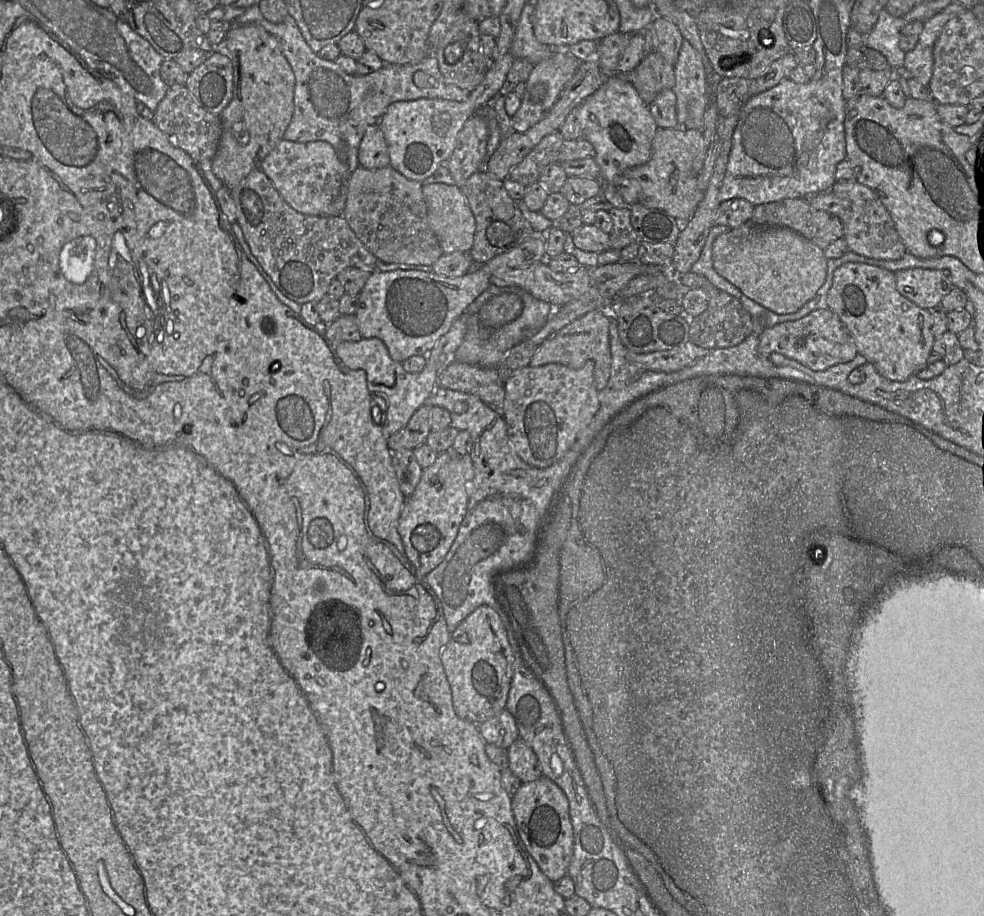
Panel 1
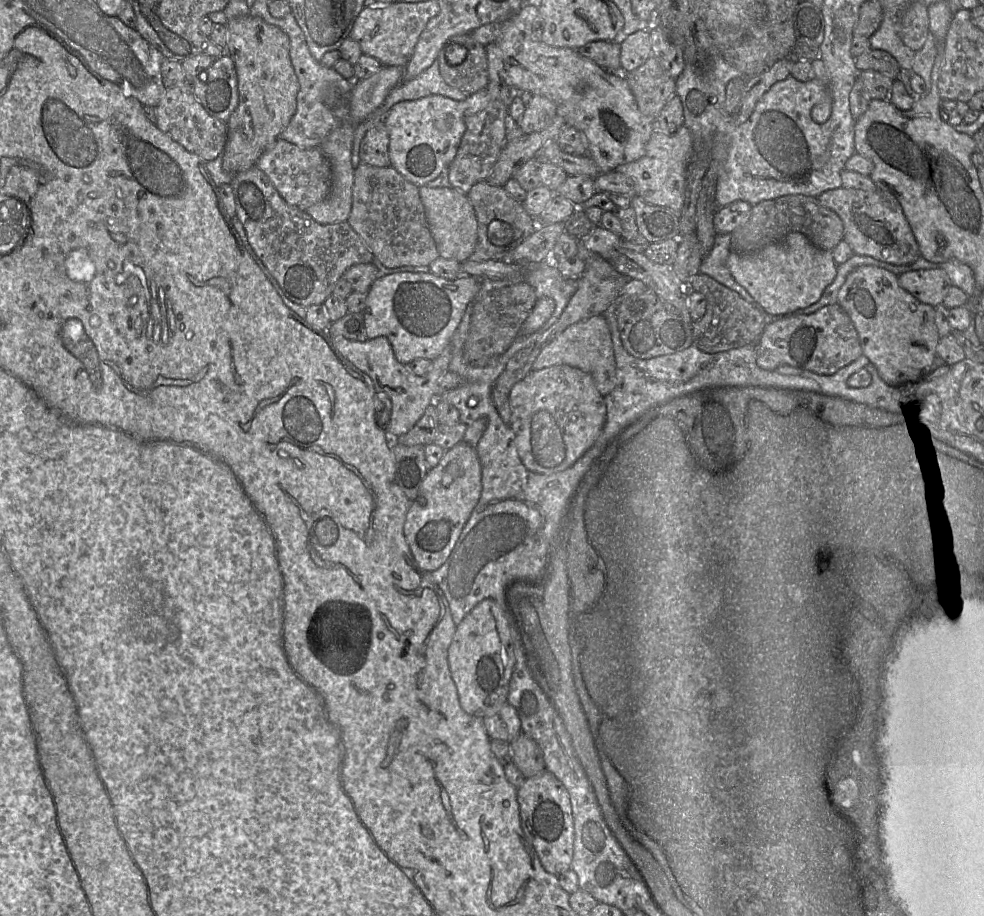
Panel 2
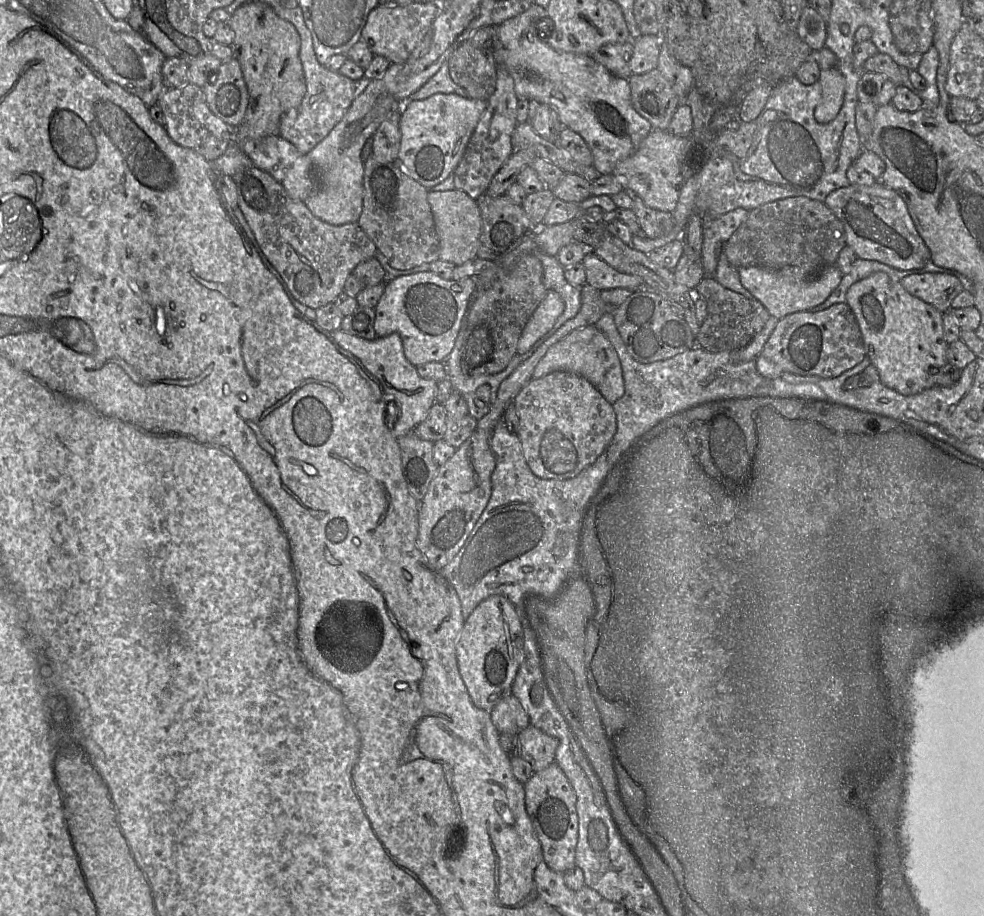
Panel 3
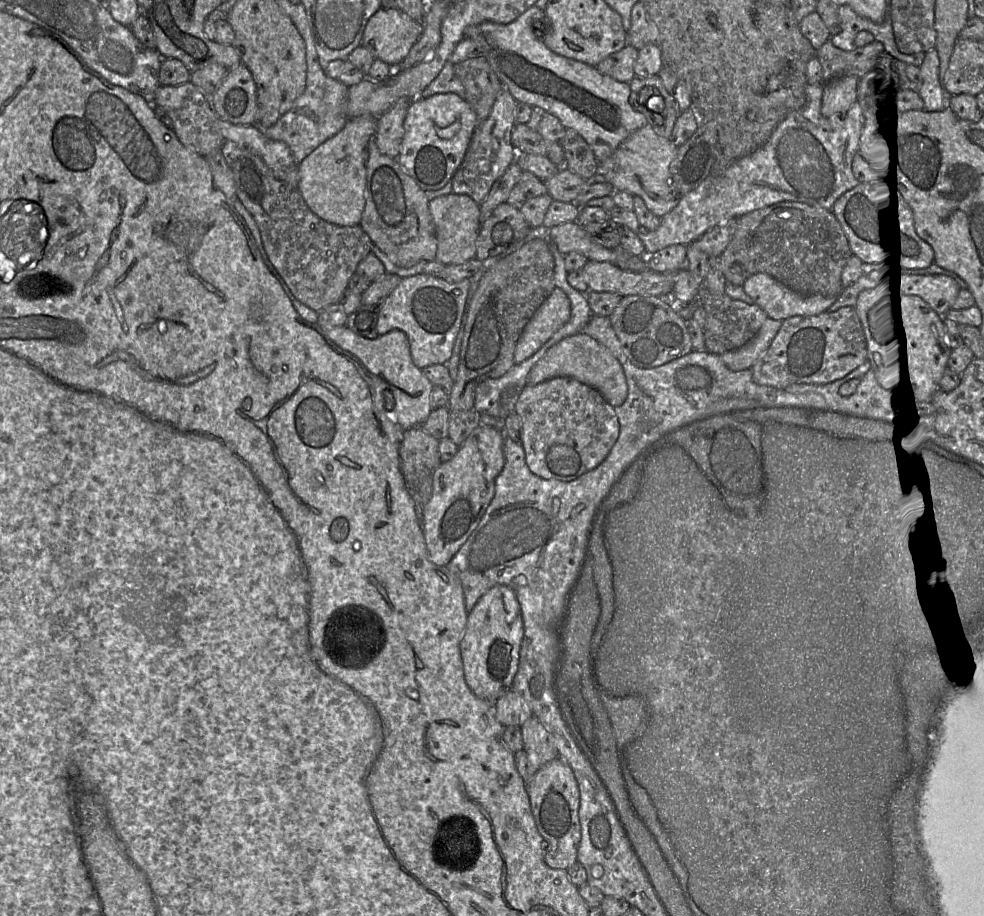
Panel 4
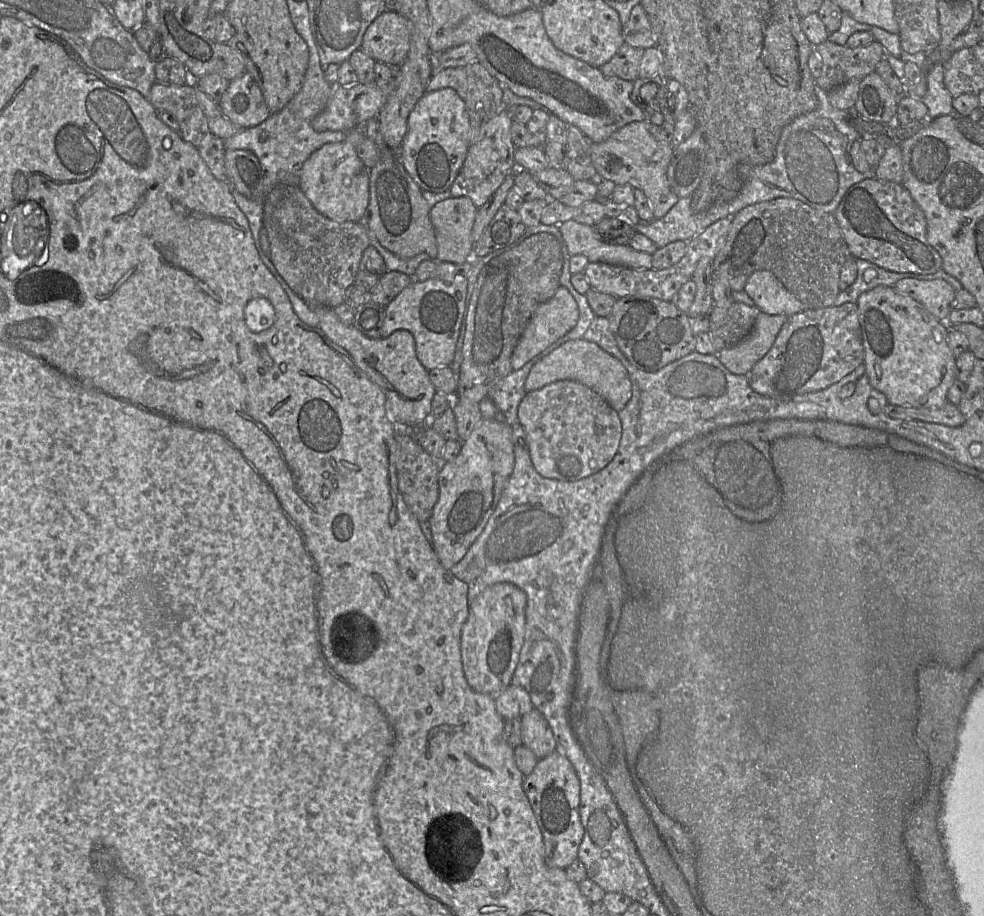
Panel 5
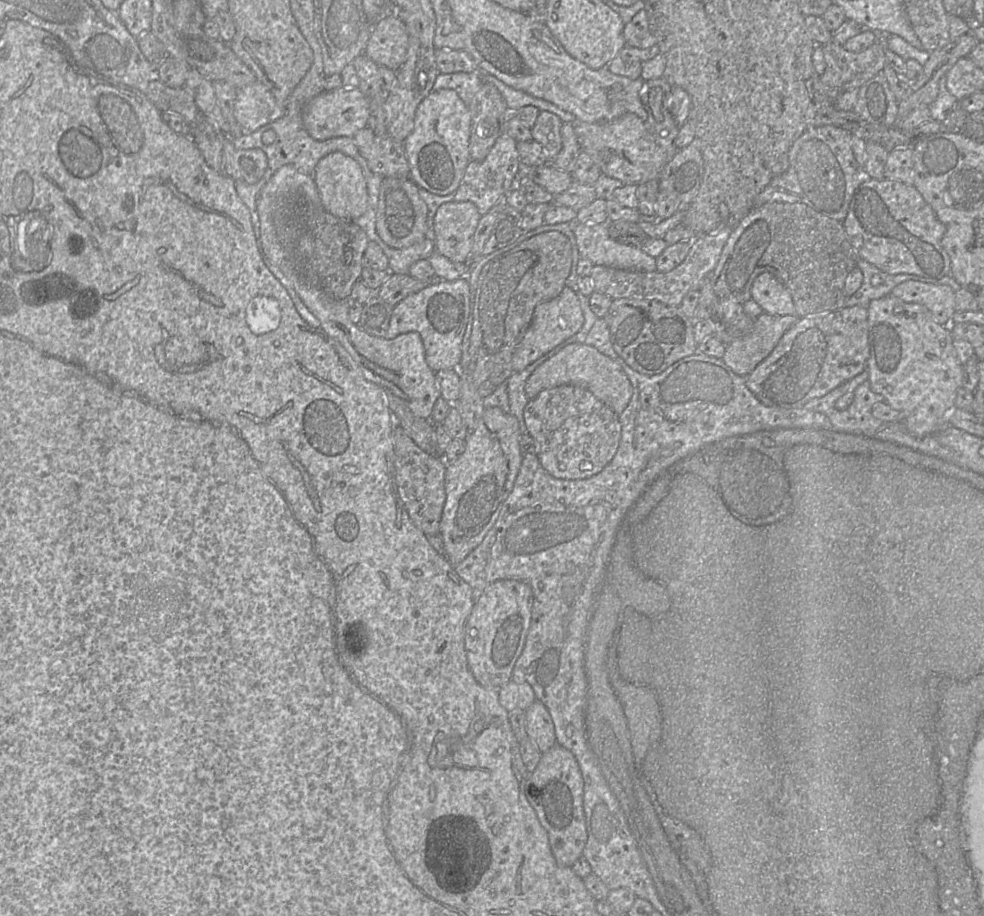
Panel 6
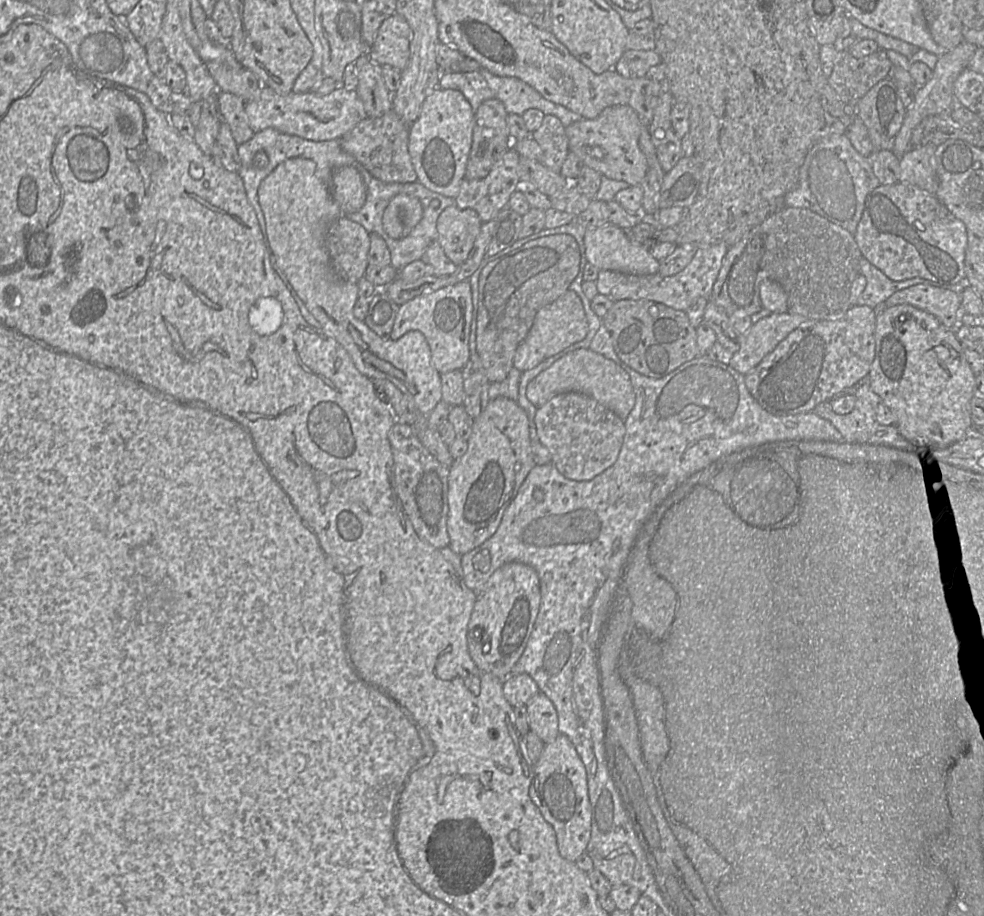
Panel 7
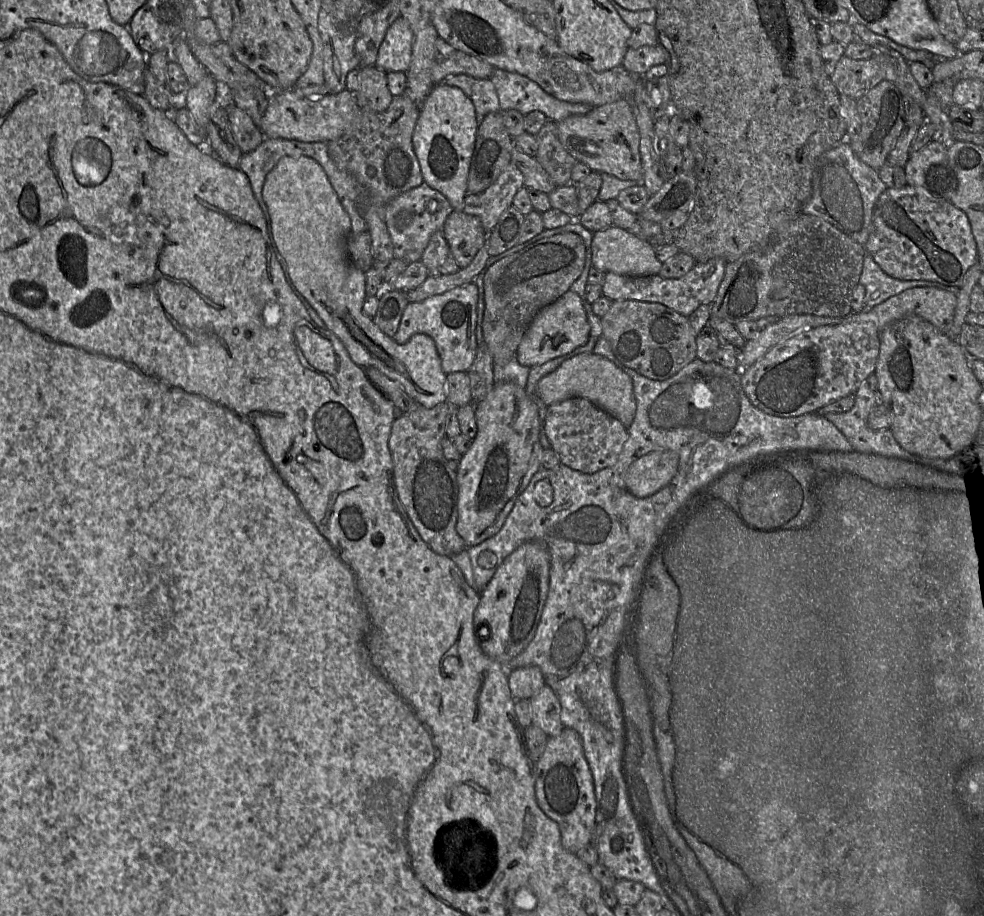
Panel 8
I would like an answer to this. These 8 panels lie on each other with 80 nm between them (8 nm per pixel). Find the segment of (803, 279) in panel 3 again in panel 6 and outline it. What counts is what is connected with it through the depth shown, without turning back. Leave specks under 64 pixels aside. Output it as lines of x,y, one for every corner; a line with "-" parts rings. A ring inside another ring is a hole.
763,272
755,278
751,287
751,296
767,314
796,314
789,290
770,272

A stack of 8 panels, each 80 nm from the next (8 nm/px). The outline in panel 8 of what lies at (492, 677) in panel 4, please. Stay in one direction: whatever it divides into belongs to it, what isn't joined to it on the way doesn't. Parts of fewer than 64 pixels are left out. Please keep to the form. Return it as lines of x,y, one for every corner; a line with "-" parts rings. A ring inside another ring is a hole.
529,541
515,549
495,571
474,612
476,639
482,651
504,666
533,639
549,591
551,557
546,546

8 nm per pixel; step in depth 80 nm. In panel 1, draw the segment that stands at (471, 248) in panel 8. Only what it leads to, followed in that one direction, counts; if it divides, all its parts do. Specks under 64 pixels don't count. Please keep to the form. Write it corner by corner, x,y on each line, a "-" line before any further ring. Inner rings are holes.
443,183
422,184
430,228
437,237
444,254
456,251
469,253
475,233
475,218
467,204
464,194
457,185

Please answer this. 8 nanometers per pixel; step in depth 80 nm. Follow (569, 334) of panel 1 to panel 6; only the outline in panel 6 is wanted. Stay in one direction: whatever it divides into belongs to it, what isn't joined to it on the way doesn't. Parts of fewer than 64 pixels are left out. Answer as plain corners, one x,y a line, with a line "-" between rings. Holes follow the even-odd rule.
586,343
569,344
539,365
528,378
525,392
532,400
544,390
563,385
586,388
618,416
626,409
633,394
632,385
622,367

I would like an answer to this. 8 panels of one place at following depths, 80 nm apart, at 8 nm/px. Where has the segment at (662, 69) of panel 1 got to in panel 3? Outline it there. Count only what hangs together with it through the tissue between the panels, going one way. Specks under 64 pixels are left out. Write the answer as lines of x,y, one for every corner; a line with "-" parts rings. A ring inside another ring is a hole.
655,68
644,74
629,76
634,109
653,126
667,130
681,103
673,85

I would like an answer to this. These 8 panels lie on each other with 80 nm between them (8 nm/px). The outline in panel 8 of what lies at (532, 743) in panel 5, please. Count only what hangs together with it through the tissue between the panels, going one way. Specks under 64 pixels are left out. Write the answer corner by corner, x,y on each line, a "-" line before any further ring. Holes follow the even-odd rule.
548,685
530,699
532,724
542,729
549,737
558,735
564,728
561,721
560,701

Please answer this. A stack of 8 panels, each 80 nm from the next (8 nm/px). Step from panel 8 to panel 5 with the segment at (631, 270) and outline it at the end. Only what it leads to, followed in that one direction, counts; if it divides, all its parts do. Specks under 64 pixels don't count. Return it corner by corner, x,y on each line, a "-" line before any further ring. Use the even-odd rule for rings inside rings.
574,220
559,225
570,256
584,255
589,262
620,265
636,270
652,269
652,255
637,251
629,245
608,244
601,240
594,226

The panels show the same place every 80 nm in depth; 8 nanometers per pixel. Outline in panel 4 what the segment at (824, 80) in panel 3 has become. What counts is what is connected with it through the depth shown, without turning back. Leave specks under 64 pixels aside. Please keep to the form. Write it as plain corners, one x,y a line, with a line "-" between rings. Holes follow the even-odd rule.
844,76
823,85
821,114
830,117
838,112
846,112
857,101
858,77

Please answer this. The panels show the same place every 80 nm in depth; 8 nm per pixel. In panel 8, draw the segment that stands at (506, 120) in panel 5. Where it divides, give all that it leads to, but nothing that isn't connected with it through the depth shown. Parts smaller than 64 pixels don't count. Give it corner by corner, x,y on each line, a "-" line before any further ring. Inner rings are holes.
511,162
486,190
465,196
463,212
478,217
488,236
522,187
523,174

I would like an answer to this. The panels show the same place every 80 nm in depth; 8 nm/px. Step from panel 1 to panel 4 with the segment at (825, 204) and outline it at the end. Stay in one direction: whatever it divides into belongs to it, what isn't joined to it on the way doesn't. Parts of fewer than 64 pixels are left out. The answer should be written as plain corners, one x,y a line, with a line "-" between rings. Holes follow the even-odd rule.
892,181
858,183
836,200
832,212
847,237
851,253
863,262
898,271
924,269
934,263
932,247
916,232
909,201

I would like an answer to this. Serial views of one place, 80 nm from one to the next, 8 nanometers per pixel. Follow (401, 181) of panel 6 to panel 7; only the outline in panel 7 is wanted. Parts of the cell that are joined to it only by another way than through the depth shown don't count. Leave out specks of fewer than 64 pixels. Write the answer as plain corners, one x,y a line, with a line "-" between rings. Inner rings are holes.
397,194
388,203
382,216
383,229
396,240
410,234
423,215
419,199
407,194

